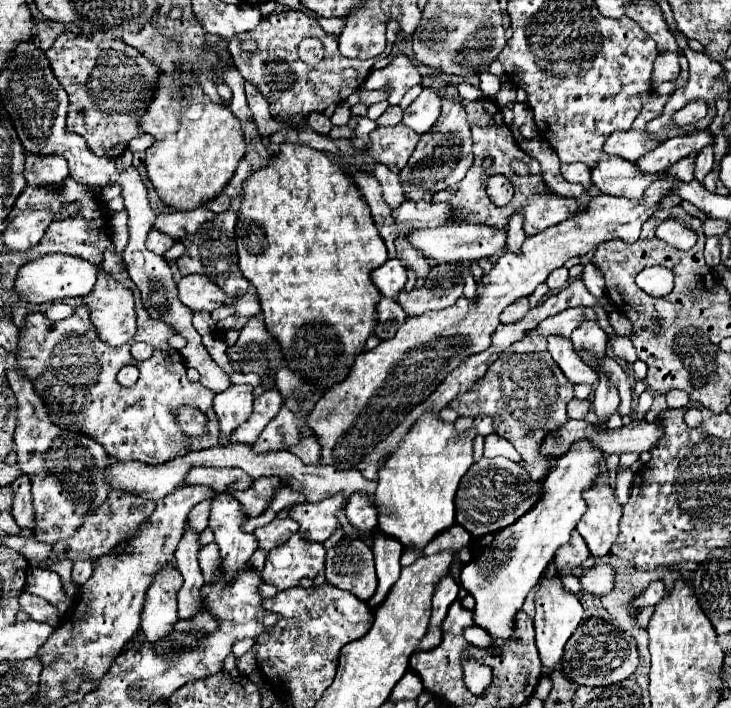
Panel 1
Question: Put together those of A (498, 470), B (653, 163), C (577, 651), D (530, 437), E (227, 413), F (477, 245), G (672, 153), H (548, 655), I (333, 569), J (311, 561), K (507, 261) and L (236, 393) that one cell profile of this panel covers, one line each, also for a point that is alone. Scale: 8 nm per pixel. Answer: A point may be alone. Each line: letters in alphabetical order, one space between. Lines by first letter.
A
B G
C
D
E L
F
H
I
J
K

